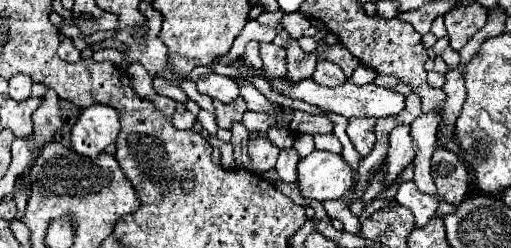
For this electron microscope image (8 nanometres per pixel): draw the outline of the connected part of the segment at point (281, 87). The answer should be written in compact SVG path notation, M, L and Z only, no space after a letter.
M307 78L305 82L297 82L297 84L287 84L287 80L273 80L271 84L279 94L289 96L289 98L297 98L303 102L309 102L313 106L319 106L321 110L329 110L335 114L341 114L345 118L363 118L363 116L375 116L375 118L383 118L383 116L397 116L403 106L405 106L405 96L389 90L389 88L381 88L375 84L365 84L365 86L355 86L351 82L345 82L343 86L337 88L327 88L317 84L313 78Z

